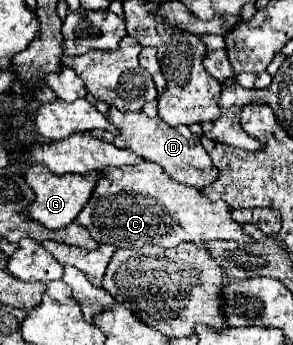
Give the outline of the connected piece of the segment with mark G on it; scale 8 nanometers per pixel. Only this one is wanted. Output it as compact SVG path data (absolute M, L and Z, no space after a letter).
M37 165L31 167L25 173L25 181L29 183L29 187L35 193L33 203L29 203L29 207L25 209L25 215L33 221L39 221L41 225L45 225L47 229L63 229L65 225L73 223L75 217L79 215L79 211L83 209L83 205L87 203L95 181L97 181L97 173L85 173L85 175L77 175L77 173L65 173L65 175L53 175L49 173L45 167Z

